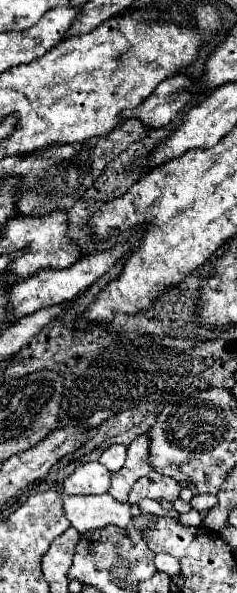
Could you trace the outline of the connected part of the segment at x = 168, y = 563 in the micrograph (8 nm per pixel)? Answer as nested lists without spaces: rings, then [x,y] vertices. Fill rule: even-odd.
[[[157,553],[155,555],[155,567],[157,571],[161,573],[167,573],[169,577],[175,577],[179,575],[179,561],[167,553]]]

